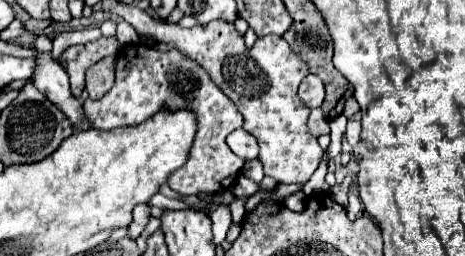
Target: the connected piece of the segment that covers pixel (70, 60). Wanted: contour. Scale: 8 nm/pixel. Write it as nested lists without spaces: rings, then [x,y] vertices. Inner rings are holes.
[[[100,37],[98,41],[84,43],[84,45],[72,45],[68,47],[60,59],[70,75],[70,85],[74,91],[74,97],[78,99],[84,89],[84,75],[90,65],[100,61],[102,57],[116,55],[120,51],[120,43],[116,37]]]

